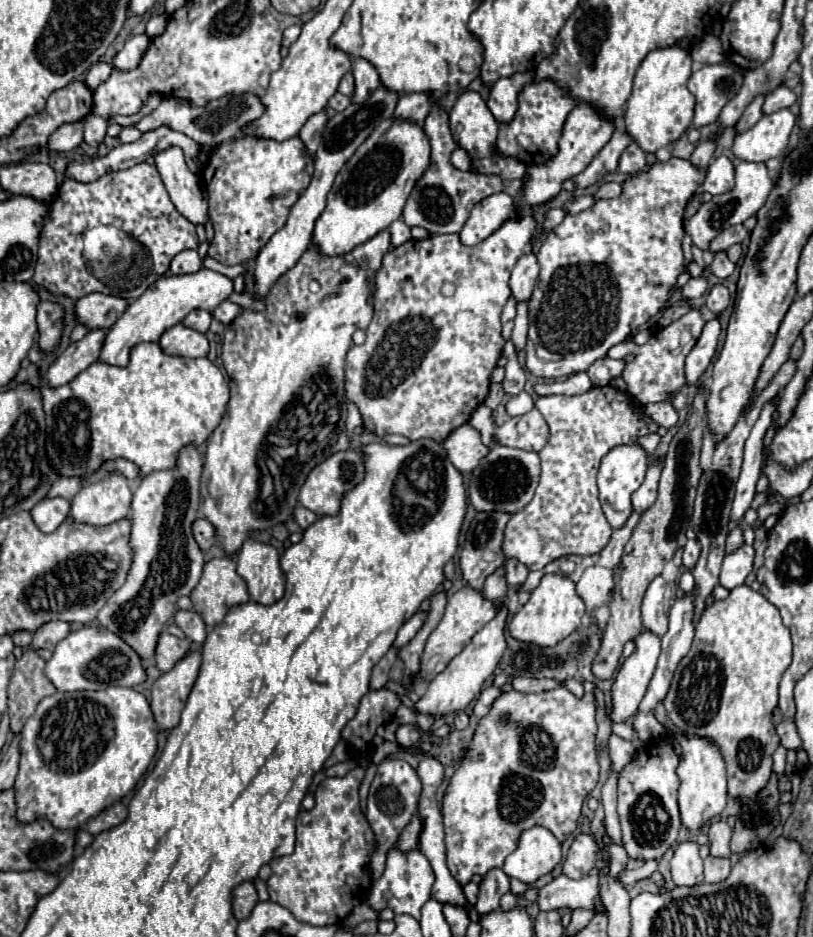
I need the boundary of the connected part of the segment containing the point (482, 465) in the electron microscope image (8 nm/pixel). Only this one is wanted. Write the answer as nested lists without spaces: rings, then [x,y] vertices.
[[[495,445],[467,477],[469,503],[473,505],[475,511],[485,511],[485,513],[501,511],[513,515],[533,499],[535,489],[539,485],[539,473],[541,473],[541,465],[537,453]]]

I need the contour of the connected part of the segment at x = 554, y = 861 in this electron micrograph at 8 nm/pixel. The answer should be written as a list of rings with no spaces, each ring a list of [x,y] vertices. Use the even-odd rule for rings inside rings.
[[[531,827],[521,833],[519,847],[507,857],[503,871],[527,885],[551,873],[561,863],[561,843],[545,827]]]

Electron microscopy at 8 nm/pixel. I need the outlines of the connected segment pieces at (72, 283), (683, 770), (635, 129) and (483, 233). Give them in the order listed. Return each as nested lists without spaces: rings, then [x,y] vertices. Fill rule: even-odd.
[[[139,163],[125,171],[107,173],[93,183],[77,183],[67,179],[59,187],[39,235],[39,259],[33,281],[55,295],[67,295],[71,299],[79,299],[97,291],[133,301],[169,271],[169,263],[177,253],[197,247],[199,241],[195,235],[195,225],[187,221],[171,203],[157,167]],[[97,225],[113,225],[125,231],[143,245],[145,253],[133,253],[133,259],[127,263],[127,267],[109,269],[109,277],[93,277],[81,251],[83,233]]]
[[[675,737],[673,739],[677,753],[681,755],[681,763],[677,767],[677,775],[681,779],[679,787],[679,811],[681,821],[689,829],[689,833],[699,835],[701,827],[707,825],[713,817],[717,817],[727,805],[727,775],[725,763],[719,755],[719,749],[699,737]]]
[[[679,45],[651,51],[637,69],[637,75],[633,79],[633,93],[627,101],[623,119],[629,137],[645,153],[657,153],[661,147],[675,143],[691,127],[695,101],[687,89],[689,75],[691,55],[687,49],[681,49]]]
[[[495,193],[477,203],[459,237],[463,245],[477,245],[515,215],[515,201],[507,193]]]

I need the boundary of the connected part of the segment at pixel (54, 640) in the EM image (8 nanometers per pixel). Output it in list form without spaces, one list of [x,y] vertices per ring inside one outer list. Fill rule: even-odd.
[[[49,621],[45,625],[41,625],[31,641],[33,649],[55,649],[55,645],[65,639],[71,631],[71,625],[67,621]]]

